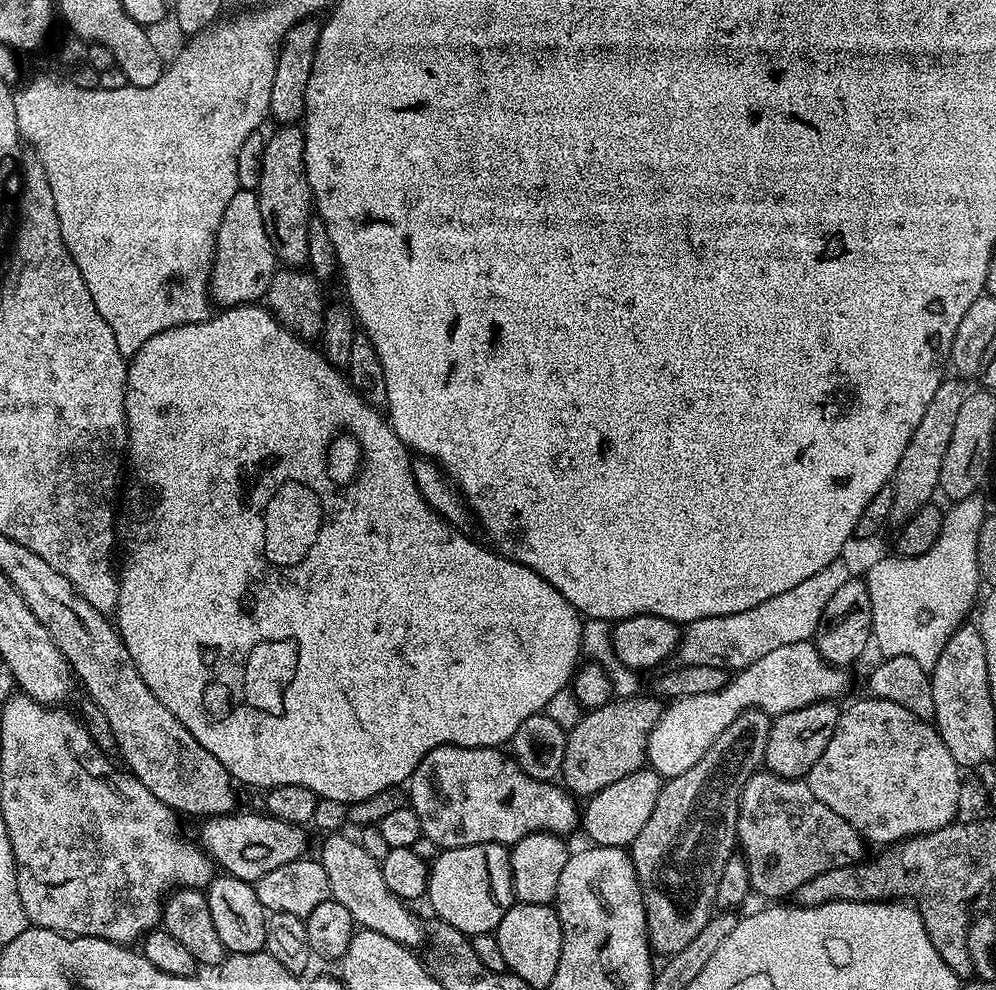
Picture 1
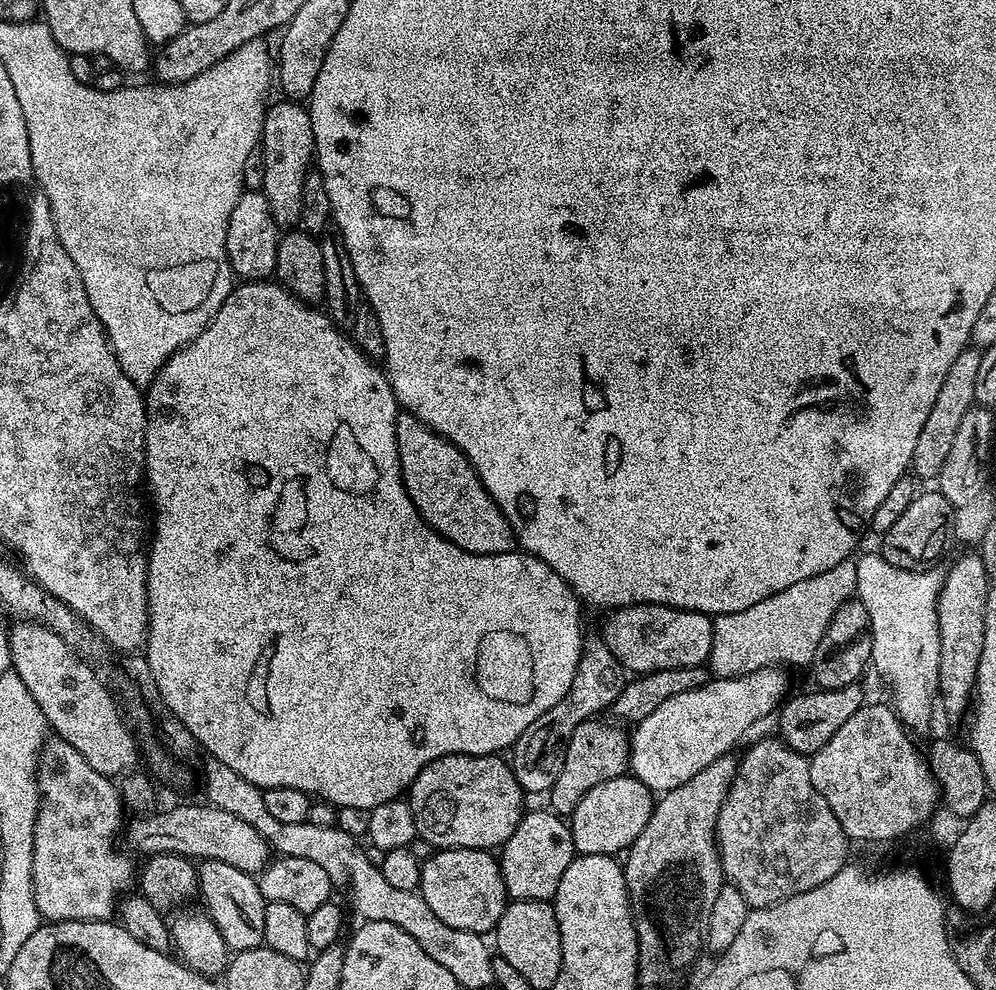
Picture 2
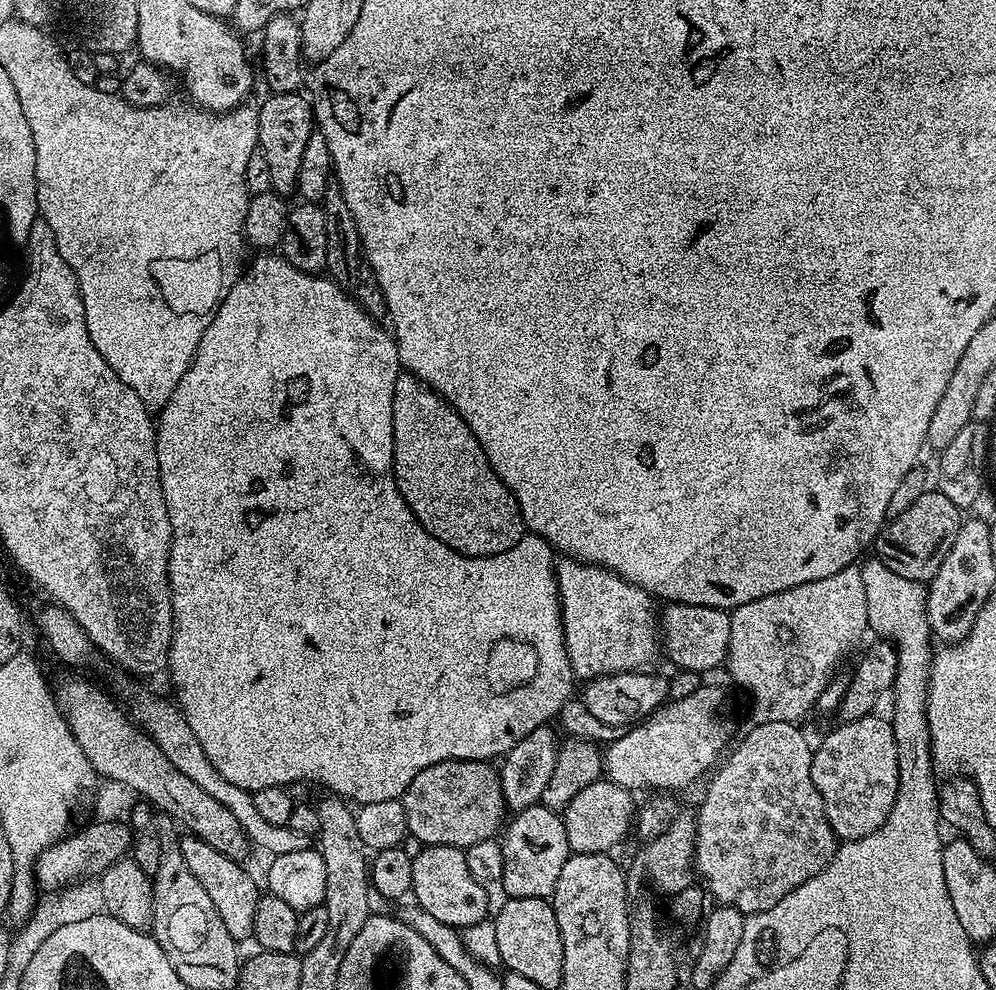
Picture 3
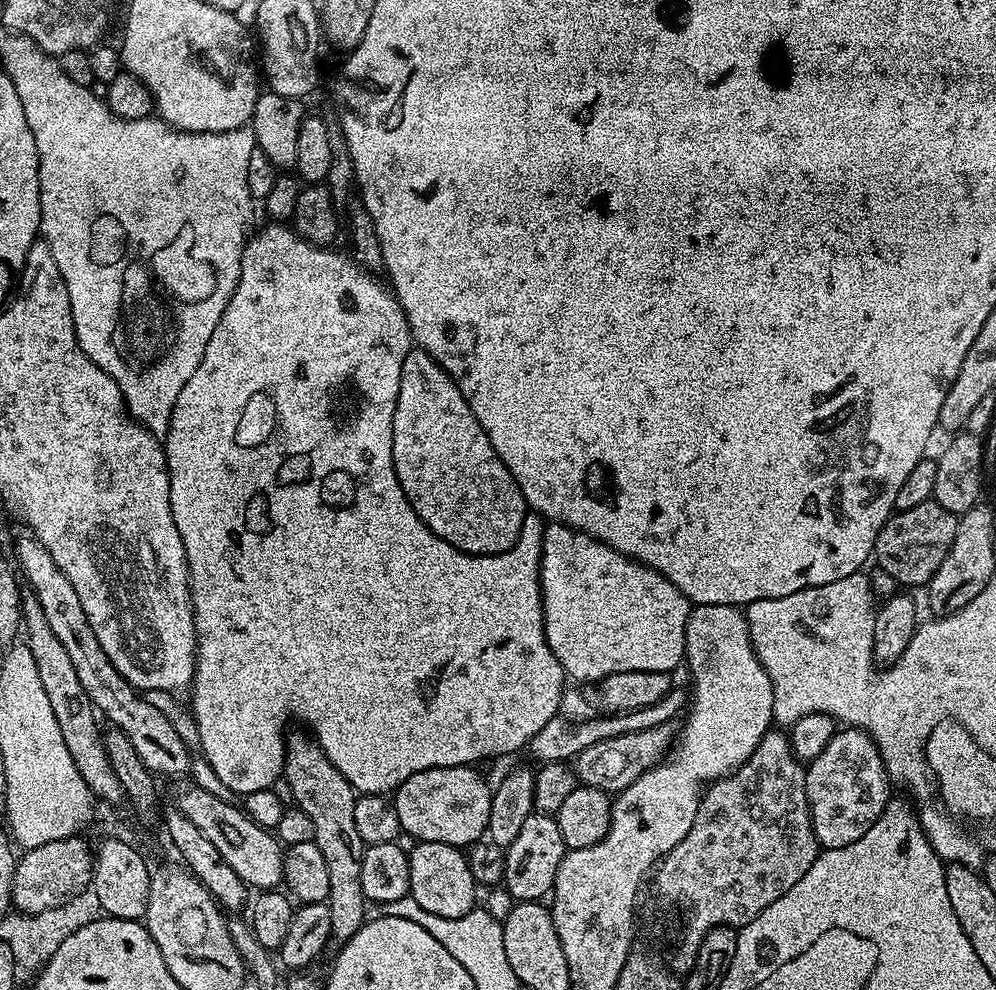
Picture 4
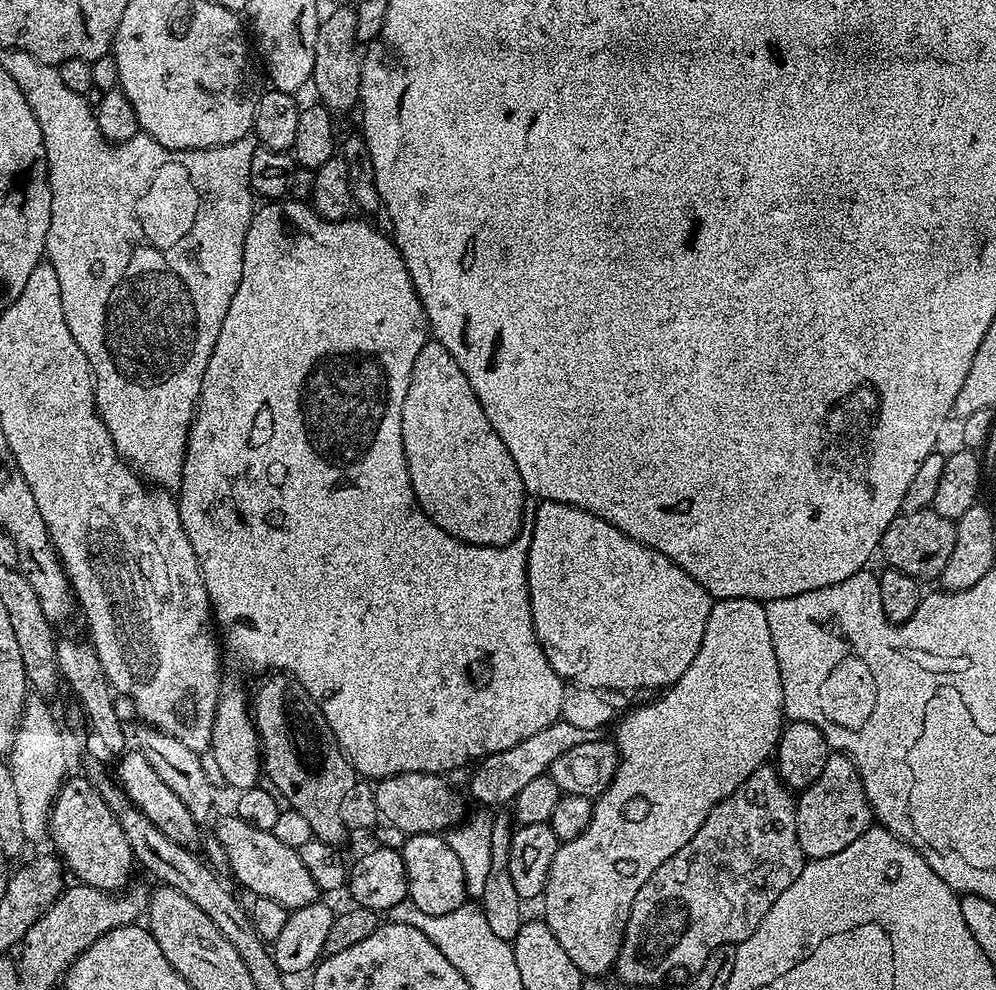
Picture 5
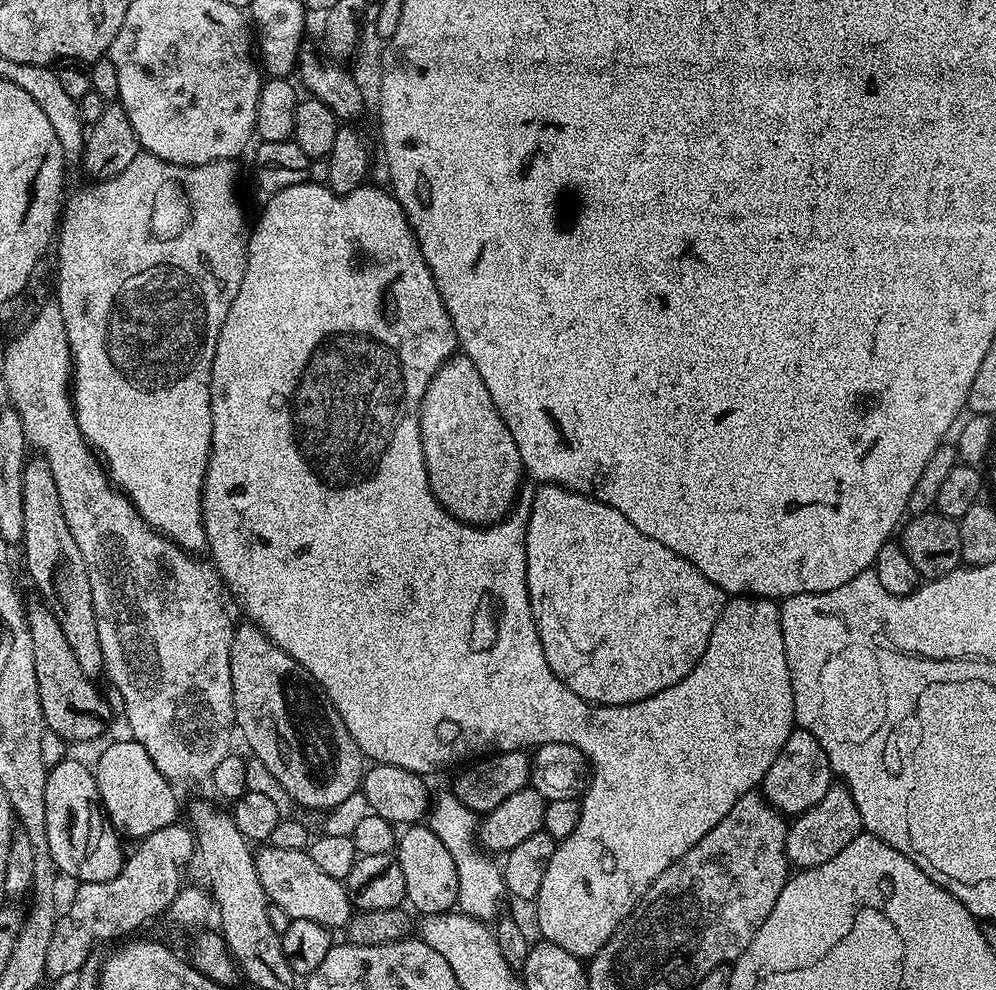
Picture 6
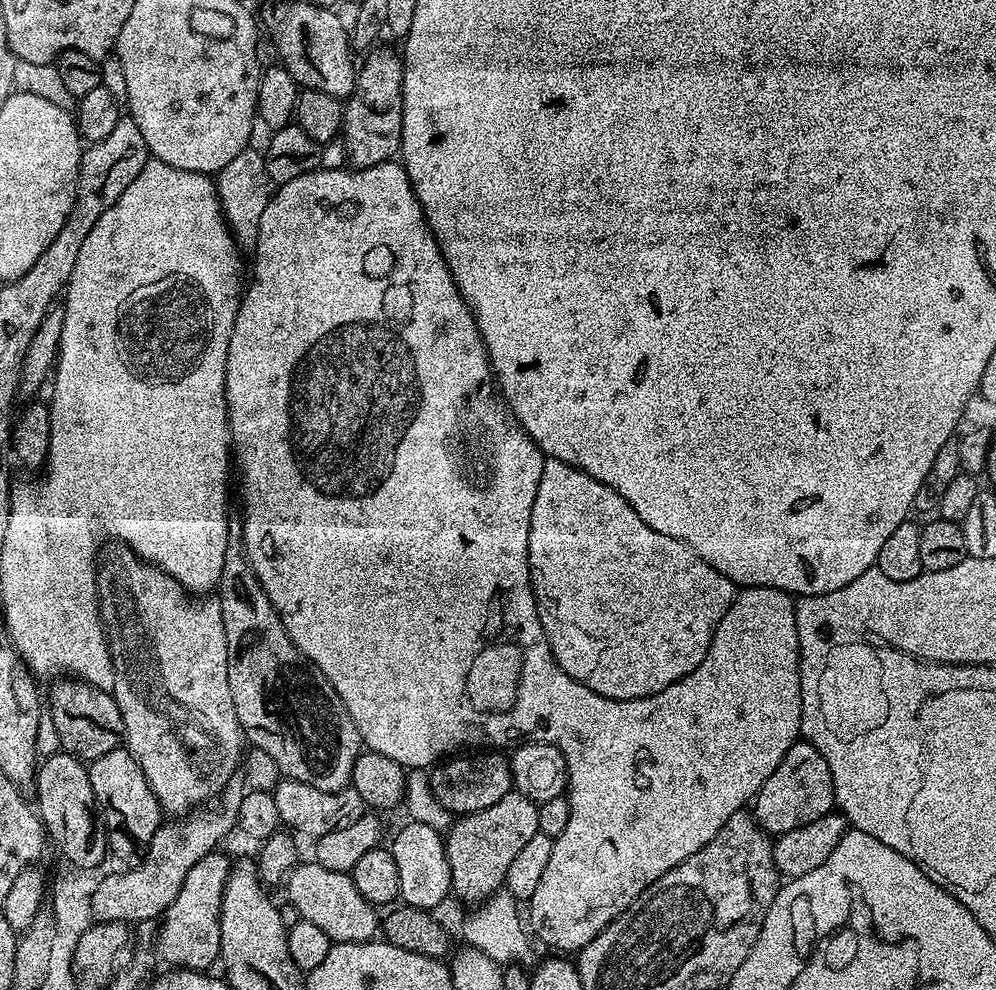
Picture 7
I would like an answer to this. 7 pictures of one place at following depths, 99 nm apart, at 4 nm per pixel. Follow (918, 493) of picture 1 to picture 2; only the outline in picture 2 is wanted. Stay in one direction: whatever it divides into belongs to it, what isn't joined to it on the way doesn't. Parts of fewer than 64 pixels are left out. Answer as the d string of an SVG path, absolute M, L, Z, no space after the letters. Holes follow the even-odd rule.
M972 346L965 348L962 354L958 354L958 358L954 358L954 366L950 366L946 373L942 390L938 390L938 398L934 398L934 406L930 406L930 415L922 425L922 434L918 434L918 442L914 445L911 471L917 477L939 477L940 467L946 462L946 454L950 454L950 446L954 446L954 434L958 434L958 425L976 404L974 382L978 378L979 361L980 352Z

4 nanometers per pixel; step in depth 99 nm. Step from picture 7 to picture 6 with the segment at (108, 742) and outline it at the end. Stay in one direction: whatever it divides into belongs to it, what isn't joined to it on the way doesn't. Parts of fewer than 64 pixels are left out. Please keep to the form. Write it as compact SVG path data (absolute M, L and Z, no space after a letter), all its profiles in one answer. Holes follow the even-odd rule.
M29 607L26 619L34 648L34 674L38 678L38 702L42 702L45 729L58 734L65 742L96 740L107 730L112 708L92 685L95 683L82 674L82 668L67 645L62 626L58 626L54 614L47 607L39 607Z

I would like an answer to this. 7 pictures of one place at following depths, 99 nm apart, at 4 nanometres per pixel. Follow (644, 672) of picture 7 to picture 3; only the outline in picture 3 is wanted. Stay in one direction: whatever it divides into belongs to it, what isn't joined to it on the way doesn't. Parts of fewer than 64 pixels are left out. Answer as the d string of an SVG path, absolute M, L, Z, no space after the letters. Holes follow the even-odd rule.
M564 558L556 565L556 581L560 591L560 617L564 623L564 641L570 658L573 677L580 676L584 682L596 677L614 675L618 672L634 672L649 667L648 663L662 648L662 633L658 608L646 590L623 580L618 574L607 572L596 564L583 564L581 560Z

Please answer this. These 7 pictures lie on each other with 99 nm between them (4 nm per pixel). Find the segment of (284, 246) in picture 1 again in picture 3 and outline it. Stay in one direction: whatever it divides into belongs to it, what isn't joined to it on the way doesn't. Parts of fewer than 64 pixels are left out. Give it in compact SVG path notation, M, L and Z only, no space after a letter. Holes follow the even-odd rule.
M300 92L276 93L268 96L265 104L259 105L258 114L258 145L259 151L266 154L266 163L270 165L270 182L272 191L279 196L288 198L296 192L298 169L302 163L302 154L306 141L314 130L314 113L312 101Z

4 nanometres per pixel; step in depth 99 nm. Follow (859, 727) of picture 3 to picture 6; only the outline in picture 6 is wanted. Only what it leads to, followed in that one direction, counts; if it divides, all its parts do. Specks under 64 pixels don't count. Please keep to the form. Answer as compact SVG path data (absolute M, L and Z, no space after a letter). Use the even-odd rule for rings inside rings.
M833 783L830 790L826 790L822 802L818 806L810 806L801 816L795 817L788 824L786 834L786 854L789 865L803 870L822 866L822 862L830 862L834 854L839 854L862 831L858 806L854 806L854 798L850 790L843 783Z

